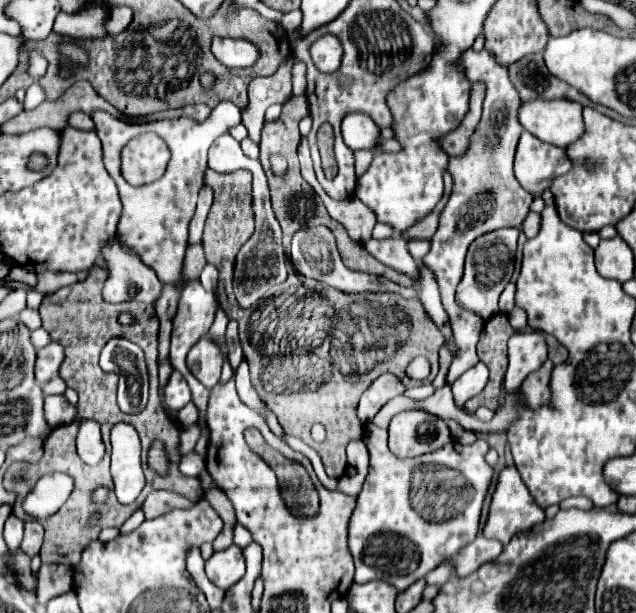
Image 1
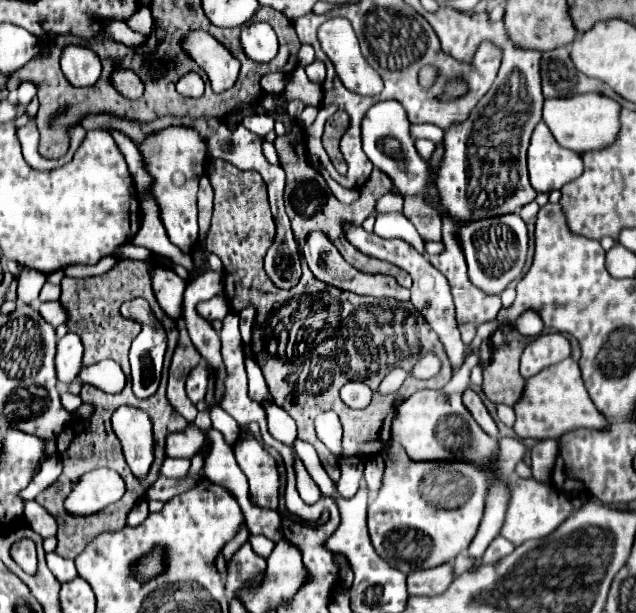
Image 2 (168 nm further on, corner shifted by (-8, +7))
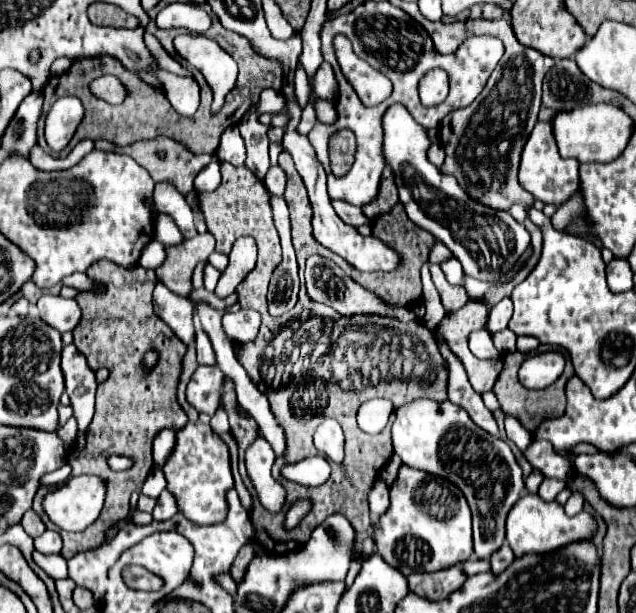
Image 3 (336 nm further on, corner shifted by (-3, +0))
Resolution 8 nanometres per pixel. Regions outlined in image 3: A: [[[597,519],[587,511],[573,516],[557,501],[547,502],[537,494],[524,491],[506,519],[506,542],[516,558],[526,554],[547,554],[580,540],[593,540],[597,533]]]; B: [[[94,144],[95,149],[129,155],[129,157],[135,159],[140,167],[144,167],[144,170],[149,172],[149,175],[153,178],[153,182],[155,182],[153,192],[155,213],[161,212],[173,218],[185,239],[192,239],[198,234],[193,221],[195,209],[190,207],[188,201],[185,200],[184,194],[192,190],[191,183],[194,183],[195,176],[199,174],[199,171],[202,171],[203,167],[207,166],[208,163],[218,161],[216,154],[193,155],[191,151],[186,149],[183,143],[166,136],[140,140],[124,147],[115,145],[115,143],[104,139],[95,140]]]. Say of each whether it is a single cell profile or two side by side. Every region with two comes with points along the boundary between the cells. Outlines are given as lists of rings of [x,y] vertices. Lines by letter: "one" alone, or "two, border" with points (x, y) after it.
A: one
B: two, border (155, 184), (162, 181), (169, 182), (183, 194)

